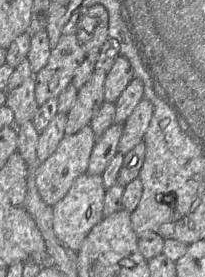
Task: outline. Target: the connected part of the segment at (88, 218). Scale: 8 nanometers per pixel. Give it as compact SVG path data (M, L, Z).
M84 173L75 179L67 194L52 206L53 230L58 239L73 251L78 252L87 234L104 217L103 208L106 190L102 175Z

